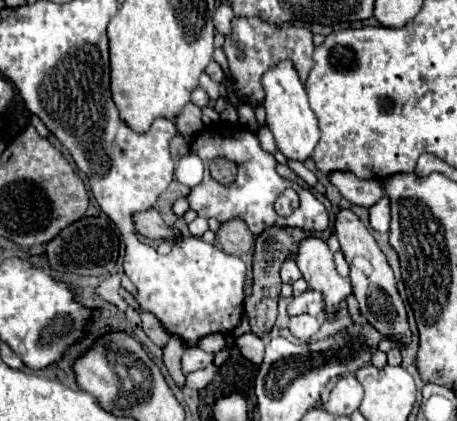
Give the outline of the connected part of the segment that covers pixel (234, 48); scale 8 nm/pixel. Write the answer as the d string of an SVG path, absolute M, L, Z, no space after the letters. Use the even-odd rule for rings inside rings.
M243 18L243 42L241 42L239 34L233 32L233 34L225 36L225 44L223 44L223 50L225 50L227 60L229 60L229 68L231 68L233 78L235 78L233 88L239 94L239 98L243 102L249 102L249 104L263 102L265 92L261 88L261 76L285 58L295 62L299 76L301 76L301 82L305 82L307 74L313 66L313 48L315 48L313 34L307 28L289 26L289 24L273 26L261 18Z

